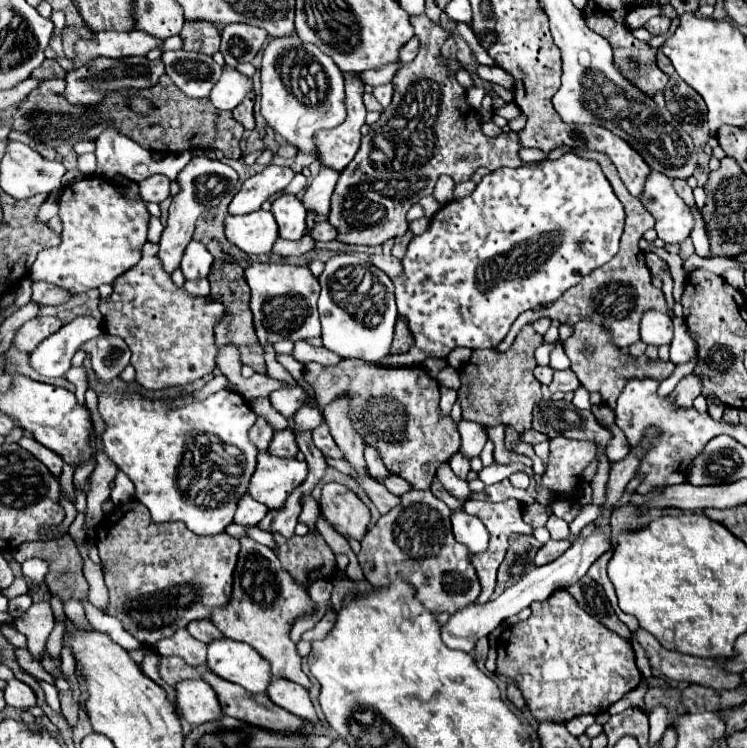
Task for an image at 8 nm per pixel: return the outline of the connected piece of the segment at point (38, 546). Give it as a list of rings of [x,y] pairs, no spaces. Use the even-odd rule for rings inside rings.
[[[71,535],[35,543],[23,543],[17,547],[17,561],[25,561],[29,557],[43,557],[49,561],[49,573],[45,577],[45,585],[51,593],[59,595],[63,601],[69,597],[83,599],[89,591],[89,585],[83,577],[83,559],[75,549],[75,541]]]

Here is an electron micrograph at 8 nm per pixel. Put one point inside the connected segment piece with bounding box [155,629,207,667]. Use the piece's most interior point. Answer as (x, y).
(181, 644)

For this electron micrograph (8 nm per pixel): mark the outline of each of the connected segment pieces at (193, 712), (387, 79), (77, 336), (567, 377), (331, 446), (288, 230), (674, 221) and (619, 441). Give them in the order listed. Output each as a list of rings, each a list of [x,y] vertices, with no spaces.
[[[187,679],[175,685],[179,713],[191,725],[215,721],[223,715],[215,691],[201,679]]]
[[[395,61],[395,63],[385,65],[378,70],[363,71],[363,73],[361,73],[361,79],[363,79],[363,83],[377,87],[377,85],[383,85],[383,83],[391,83],[391,79],[395,77],[395,73],[397,73],[399,69],[401,69],[401,63]]]
[[[79,315],[71,323],[63,325],[57,333],[47,337],[33,353],[31,365],[47,377],[63,377],[71,367],[73,355],[83,343],[103,333],[103,321],[93,315]]]
[[[567,369],[567,371],[555,371],[553,383],[551,383],[551,391],[553,393],[555,391],[567,393],[567,391],[575,391],[577,385],[579,385],[579,381],[577,381],[577,377],[575,377],[575,373],[571,369]]]
[[[325,423],[319,425],[319,427],[313,431],[313,443],[315,443],[315,447],[317,447],[319,451],[323,451],[323,455],[327,455],[327,457],[333,457],[333,459],[339,459],[339,457],[341,457],[341,451],[339,451],[339,447],[335,445],[335,441],[333,441],[333,437],[331,437],[331,433],[329,433],[329,429],[327,429]]]
[[[279,195],[271,205],[271,213],[275,215],[275,221],[279,225],[279,237],[301,239],[305,235],[307,209],[303,209],[303,203],[297,195]]]
[[[651,171],[641,193],[643,207],[655,217],[655,231],[667,243],[681,243],[693,229],[693,215],[673,189],[671,179]]]
[[[611,425],[609,429],[613,433],[613,439],[607,445],[607,457],[609,457],[609,461],[621,461],[623,457],[627,457],[631,447],[627,445],[627,439],[623,437],[623,433],[619,431],[617,425]]]

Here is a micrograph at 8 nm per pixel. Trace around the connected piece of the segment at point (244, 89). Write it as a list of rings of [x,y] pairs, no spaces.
[[[223,65],[223,75],[221,79],[215,83],[215,87],[211,89],[211,103],[217,109],[235,109],[245,95],[253,89],[253,79],[239,73],[235,67]]]

